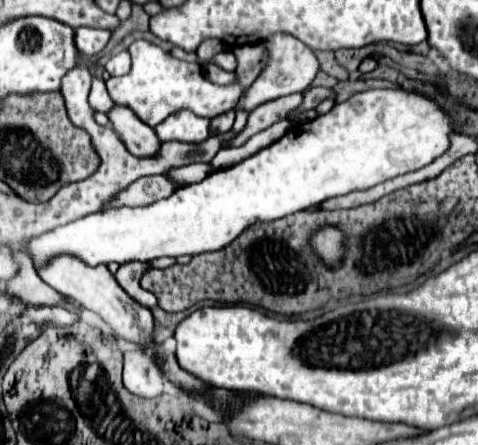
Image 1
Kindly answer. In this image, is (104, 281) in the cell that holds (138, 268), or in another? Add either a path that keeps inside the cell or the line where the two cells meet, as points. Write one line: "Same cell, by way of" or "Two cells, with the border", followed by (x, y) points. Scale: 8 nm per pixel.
Two cells, with the border (115, 275), (118, 284), (126, 291), (130, 298), (150, 309)

